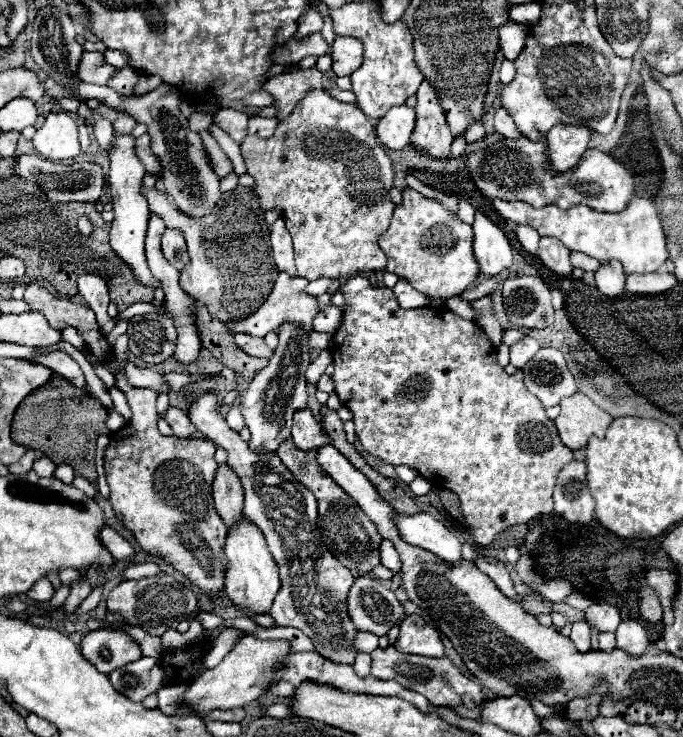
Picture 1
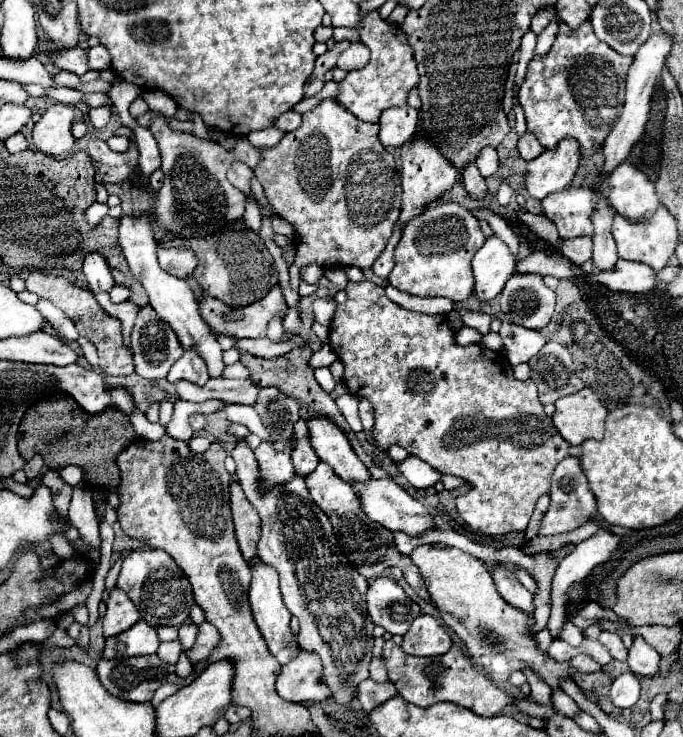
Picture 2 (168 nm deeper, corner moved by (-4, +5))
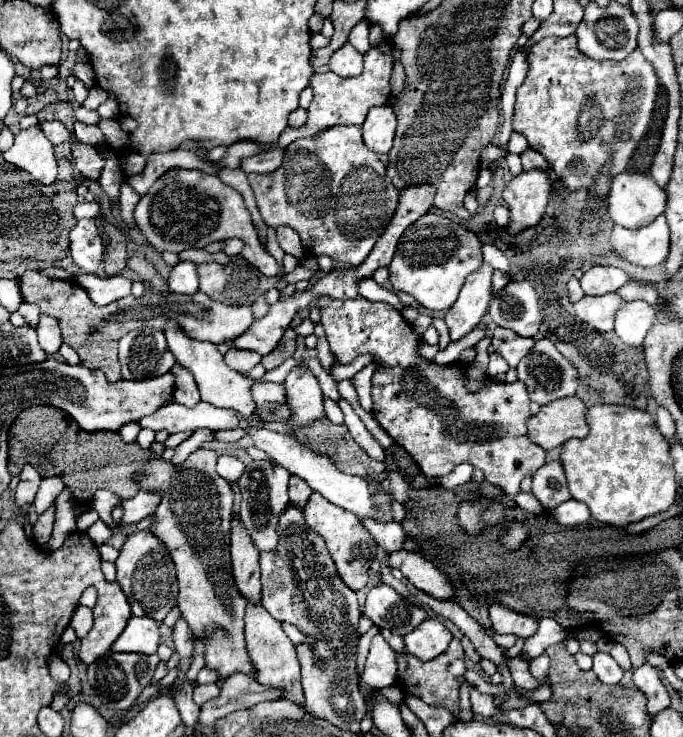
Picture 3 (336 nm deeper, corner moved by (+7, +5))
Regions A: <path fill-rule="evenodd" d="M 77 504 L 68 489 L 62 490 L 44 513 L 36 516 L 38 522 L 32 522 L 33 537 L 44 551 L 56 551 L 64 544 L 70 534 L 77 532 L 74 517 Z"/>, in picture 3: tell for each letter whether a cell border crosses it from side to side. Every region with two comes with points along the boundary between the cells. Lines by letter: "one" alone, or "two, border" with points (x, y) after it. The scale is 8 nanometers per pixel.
A: two, border (55, 503), (51, 534), (43, 544), (43, 547)

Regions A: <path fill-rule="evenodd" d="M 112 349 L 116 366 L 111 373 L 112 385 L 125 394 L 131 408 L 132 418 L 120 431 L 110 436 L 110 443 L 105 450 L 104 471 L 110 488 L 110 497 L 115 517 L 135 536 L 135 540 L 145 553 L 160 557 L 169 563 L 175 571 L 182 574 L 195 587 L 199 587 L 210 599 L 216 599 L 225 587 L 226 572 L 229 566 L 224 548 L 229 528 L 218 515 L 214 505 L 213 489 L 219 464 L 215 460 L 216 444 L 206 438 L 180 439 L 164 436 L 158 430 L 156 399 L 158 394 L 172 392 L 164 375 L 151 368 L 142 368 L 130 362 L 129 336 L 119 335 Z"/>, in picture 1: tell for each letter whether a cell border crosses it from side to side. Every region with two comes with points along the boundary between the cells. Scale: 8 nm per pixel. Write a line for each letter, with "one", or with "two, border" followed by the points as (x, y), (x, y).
A: two, border (129, 362), (123, 370), (125, 377), (135, 386), (151, 388), (157, 394)

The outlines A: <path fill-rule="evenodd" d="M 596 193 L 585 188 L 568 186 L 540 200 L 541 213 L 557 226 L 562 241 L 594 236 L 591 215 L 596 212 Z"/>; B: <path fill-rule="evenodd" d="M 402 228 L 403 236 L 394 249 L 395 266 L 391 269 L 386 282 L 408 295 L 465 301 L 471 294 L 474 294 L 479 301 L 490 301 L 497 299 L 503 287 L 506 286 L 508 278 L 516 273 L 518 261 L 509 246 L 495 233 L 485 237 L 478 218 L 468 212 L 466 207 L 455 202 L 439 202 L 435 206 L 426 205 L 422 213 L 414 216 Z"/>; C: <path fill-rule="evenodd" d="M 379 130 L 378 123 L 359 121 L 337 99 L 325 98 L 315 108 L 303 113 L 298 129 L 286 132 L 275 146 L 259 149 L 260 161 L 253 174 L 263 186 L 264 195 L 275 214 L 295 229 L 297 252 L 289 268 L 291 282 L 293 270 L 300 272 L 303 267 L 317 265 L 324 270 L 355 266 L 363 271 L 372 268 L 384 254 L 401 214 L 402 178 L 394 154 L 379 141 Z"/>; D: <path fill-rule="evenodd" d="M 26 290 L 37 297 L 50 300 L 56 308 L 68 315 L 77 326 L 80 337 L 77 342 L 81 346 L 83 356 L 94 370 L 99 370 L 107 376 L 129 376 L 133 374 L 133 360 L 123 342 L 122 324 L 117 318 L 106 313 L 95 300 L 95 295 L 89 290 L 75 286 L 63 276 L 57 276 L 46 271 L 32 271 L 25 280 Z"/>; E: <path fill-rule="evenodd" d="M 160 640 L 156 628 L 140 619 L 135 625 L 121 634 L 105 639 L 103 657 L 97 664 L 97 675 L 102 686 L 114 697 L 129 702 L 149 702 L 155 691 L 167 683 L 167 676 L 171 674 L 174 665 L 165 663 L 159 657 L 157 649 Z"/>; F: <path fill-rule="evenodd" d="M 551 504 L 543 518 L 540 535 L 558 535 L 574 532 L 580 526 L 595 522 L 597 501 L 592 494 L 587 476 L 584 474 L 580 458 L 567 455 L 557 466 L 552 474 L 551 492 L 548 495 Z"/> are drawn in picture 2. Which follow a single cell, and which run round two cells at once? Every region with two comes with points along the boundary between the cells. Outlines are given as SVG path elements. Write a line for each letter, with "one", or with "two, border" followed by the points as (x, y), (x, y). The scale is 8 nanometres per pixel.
A: one
B: two, border (486, 237), (484, 242), (474, 252), (470, 261), (473, 274), (472, 293)
C: one
D: two, border (80, 336), (83, 335), (96, 349), (98, 369)
E: two, border (155, 653), (128, 656), (102, 659)
F: one

